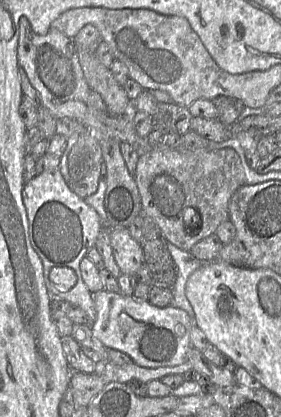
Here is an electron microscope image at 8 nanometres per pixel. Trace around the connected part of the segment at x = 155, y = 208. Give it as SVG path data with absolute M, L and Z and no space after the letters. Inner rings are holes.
M155 147L138 159L134 180L137 184L142 204L142 212L150 217L158 226L161 237L181 250L190 251L202 239L214 234L218 226L229 219L228 205L232 195L245 185L245 173L237 152L232 148L223 149L197 149L195 151L179 151L168 147Z

